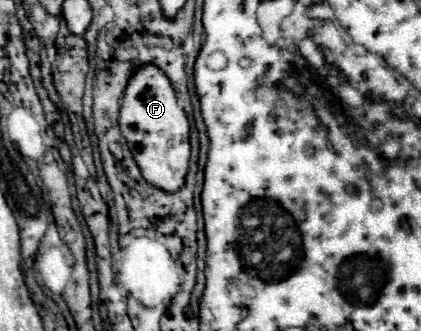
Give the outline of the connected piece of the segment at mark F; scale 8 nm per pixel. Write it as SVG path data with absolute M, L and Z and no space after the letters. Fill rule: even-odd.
M144 64L132 74L120 108L120 130L146 182L168 194L184 186L190 162L188 118L176 102L170 80L156 66Z

